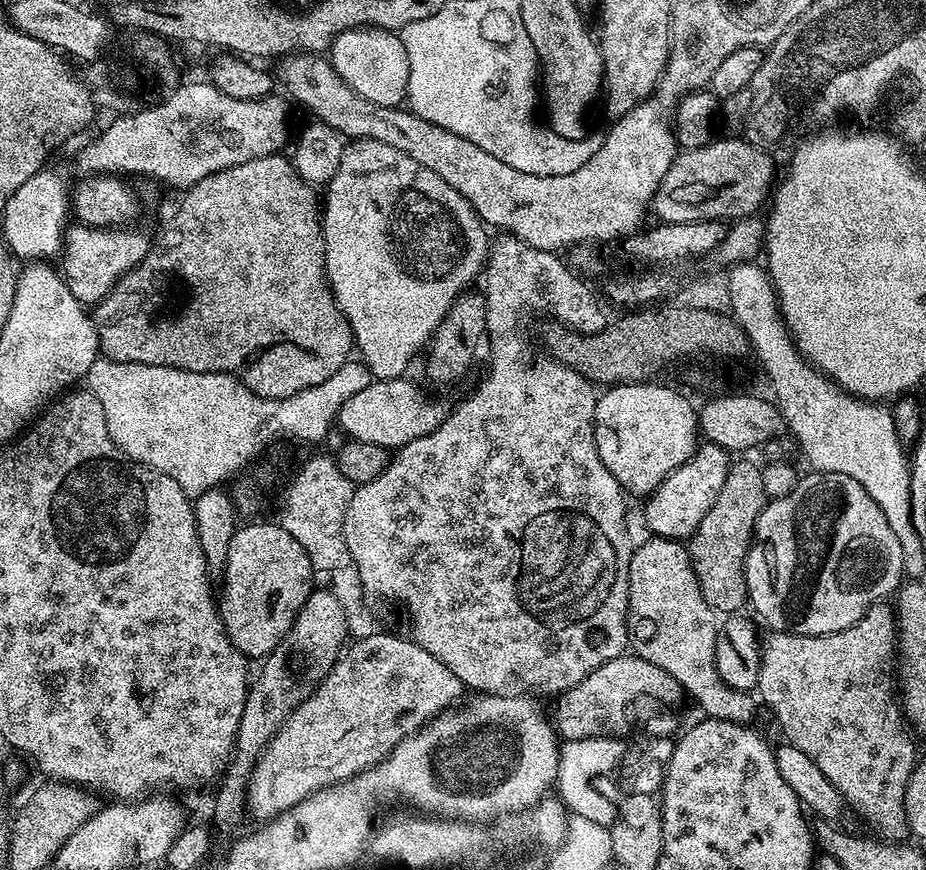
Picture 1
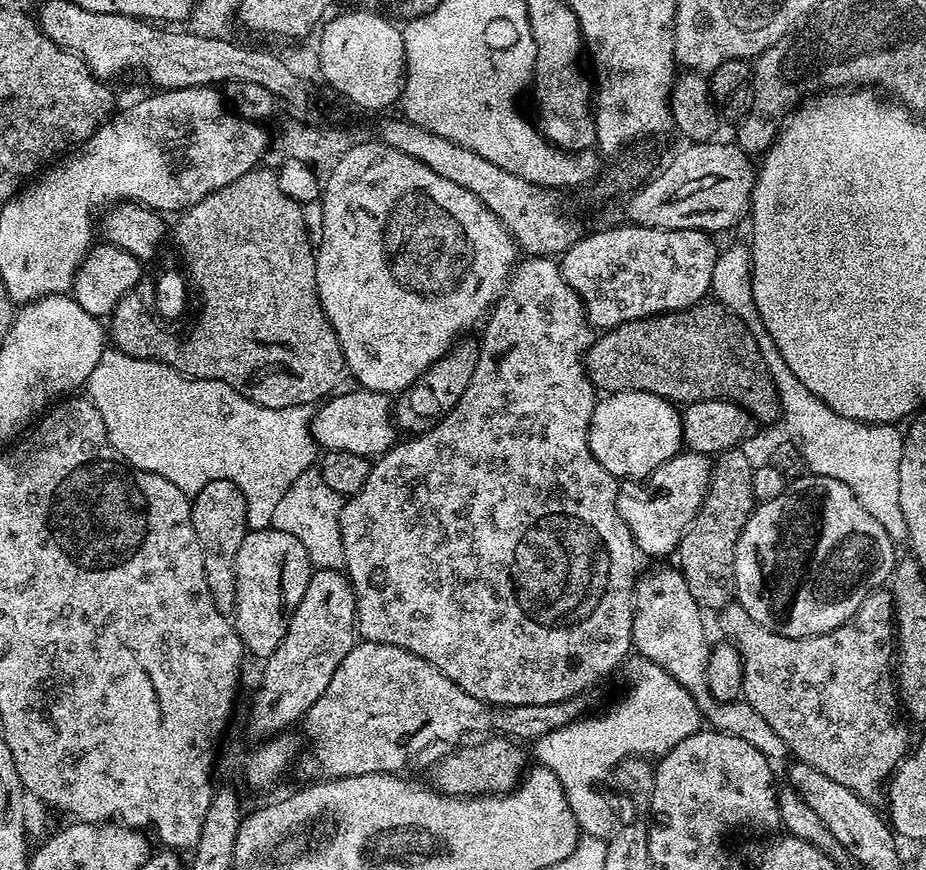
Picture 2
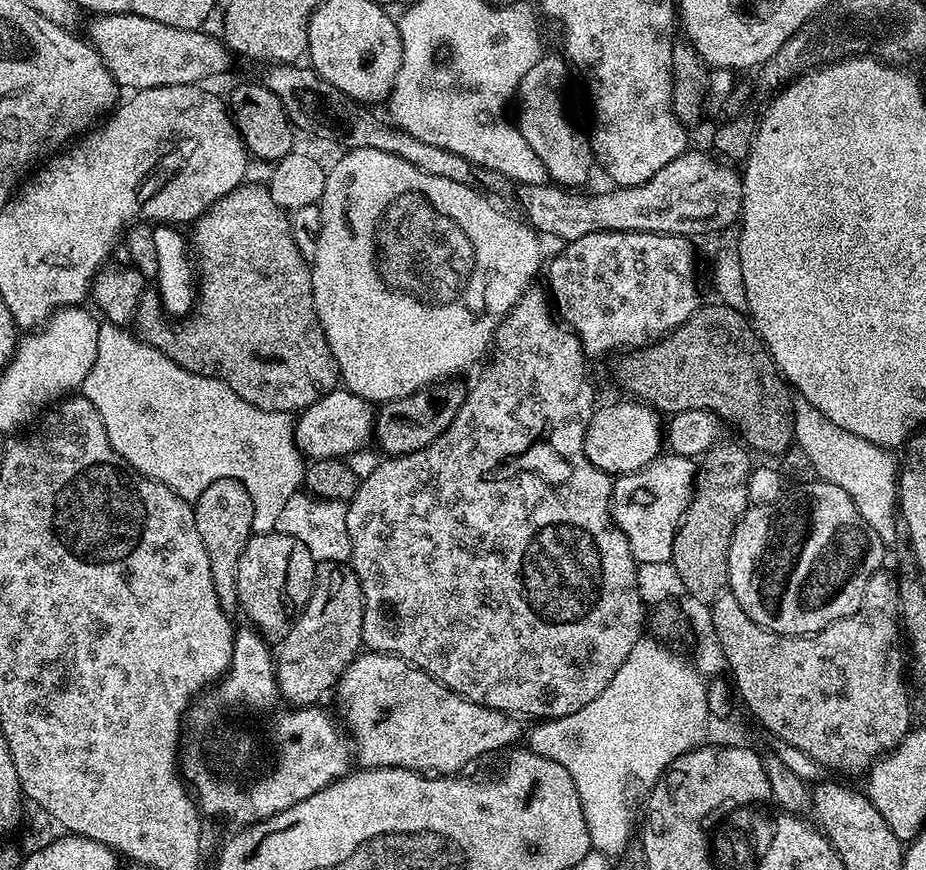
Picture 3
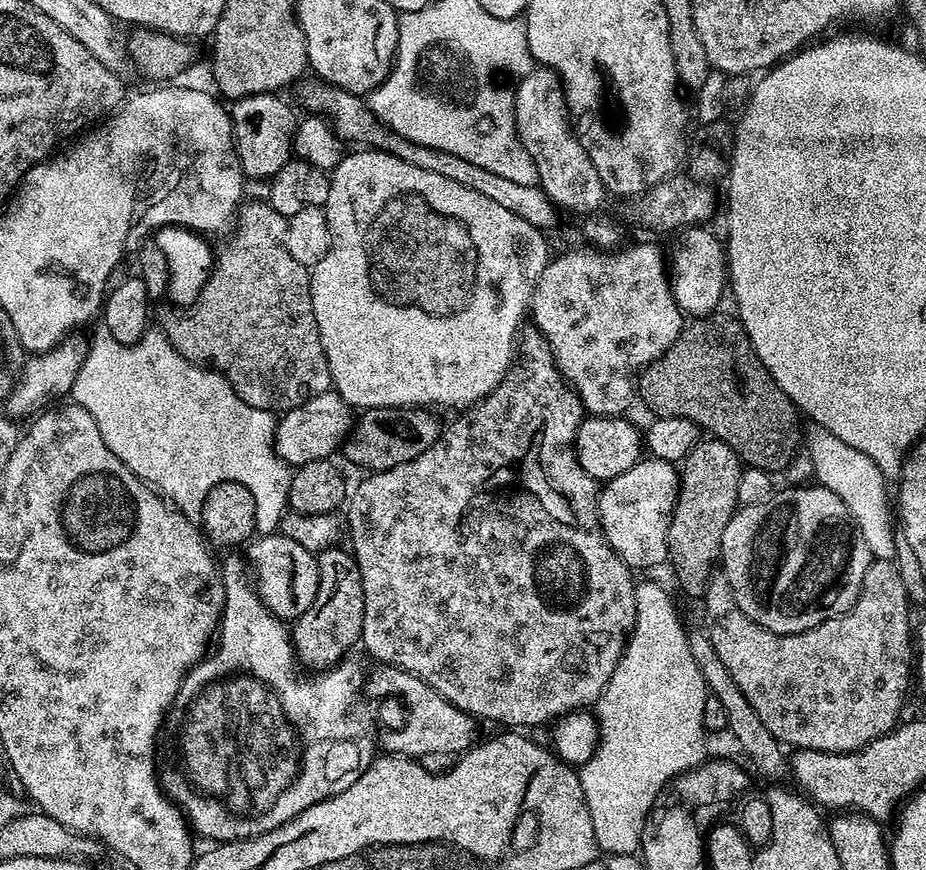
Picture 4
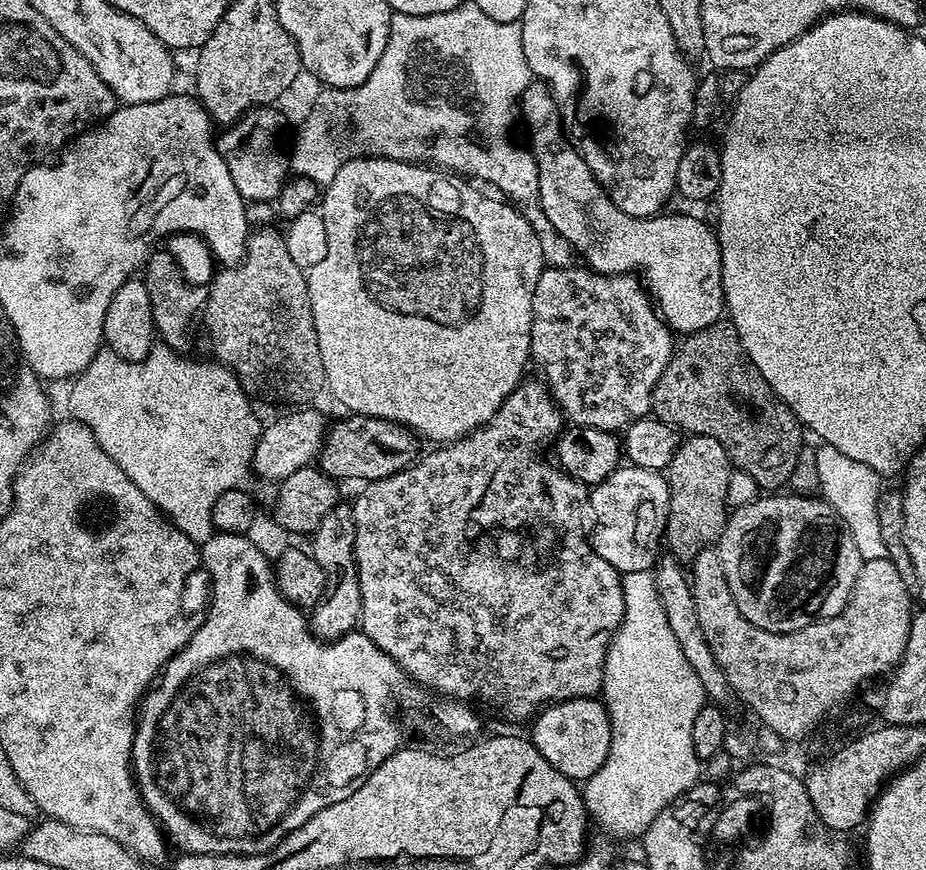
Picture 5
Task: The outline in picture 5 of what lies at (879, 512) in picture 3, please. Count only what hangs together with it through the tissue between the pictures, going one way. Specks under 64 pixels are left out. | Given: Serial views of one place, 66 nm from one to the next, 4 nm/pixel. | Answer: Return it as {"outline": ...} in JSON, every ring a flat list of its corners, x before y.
{"outline":[[821,443,816,449,818,458,818,492,828,501,834,511,844,519,844,524,851,530,854,542,858,542,858,550,864,560,873,560,887,556,886,543,882,540,879,529,878,500,882,491,882,477,870,470,870,466,862,466,862,462,854,462,854,458,846,458,842,450]]}

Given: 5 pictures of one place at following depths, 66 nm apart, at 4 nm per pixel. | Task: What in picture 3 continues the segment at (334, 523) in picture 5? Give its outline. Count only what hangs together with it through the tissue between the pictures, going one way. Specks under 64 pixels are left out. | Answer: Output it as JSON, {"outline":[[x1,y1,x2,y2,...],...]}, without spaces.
{"outline":[[317,563,310,598,276,650,276,684,279,695,292,706,315,705,340,680,346,666,361,651,364,595,349,563]]}

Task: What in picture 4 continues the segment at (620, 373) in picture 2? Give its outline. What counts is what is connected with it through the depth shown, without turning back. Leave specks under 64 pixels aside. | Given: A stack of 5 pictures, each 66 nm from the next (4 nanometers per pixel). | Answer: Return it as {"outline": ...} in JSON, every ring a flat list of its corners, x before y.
{"outline":[[709,314,703,318,693,319,691,322,685,323,684,329,681,330,679,338,674,342,674,346,670,346,670,350,666,350,666,354,662,354,662,358,658,358,654,363,645,368,638,377,638,396,642,401,648,403,648,408,653,413,653,417,659,418,686,418,690,422,694,422,705,433,711,434,715,439,726,442,726,446,733,448,740,455,741,461,749,468,760,468,764,472,773,474,782,473,787,469,795,458,797,449,802,444,802,432,800,436,800,420,801,413,798,411,792,399,788,397,778,386,778,382,774,382,774,378,770,378,770,374,766,370,766,366,762,366,762,362,758,358,758,354,754,350,754,346,750,342,750,338,746,334,744,327,740,325,739,319,735,315,720,316,721,314]]}

